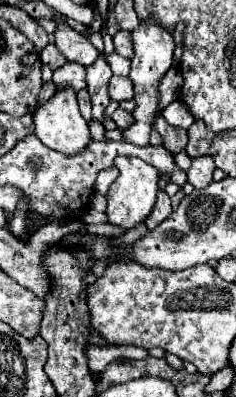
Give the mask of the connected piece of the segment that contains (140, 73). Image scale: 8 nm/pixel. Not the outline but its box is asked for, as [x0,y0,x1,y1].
[124,19,174,145]

